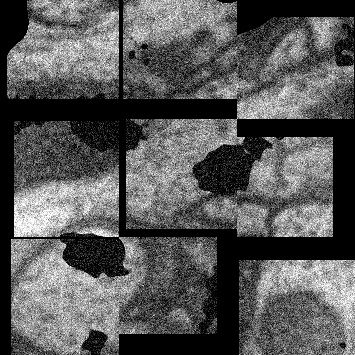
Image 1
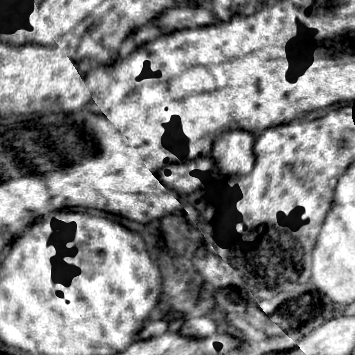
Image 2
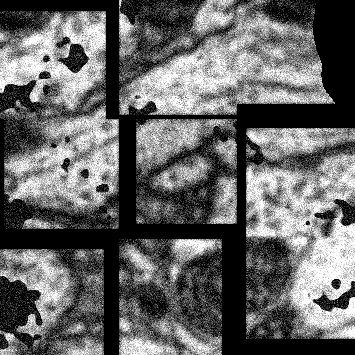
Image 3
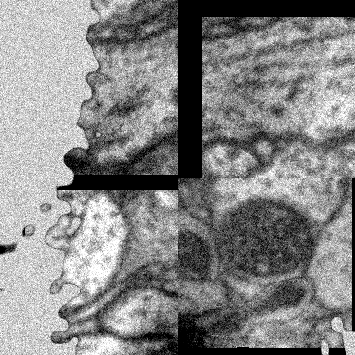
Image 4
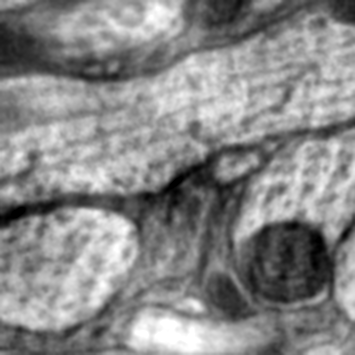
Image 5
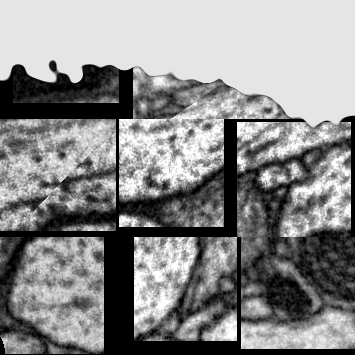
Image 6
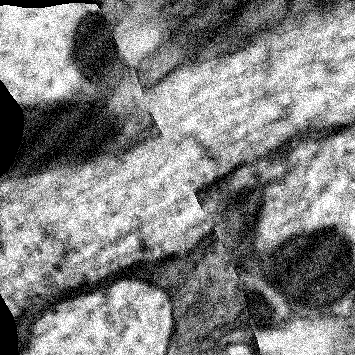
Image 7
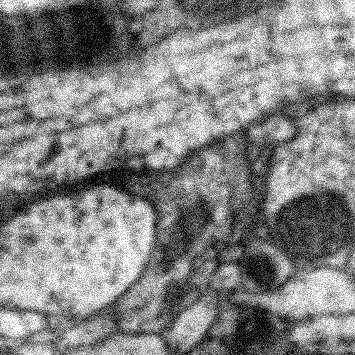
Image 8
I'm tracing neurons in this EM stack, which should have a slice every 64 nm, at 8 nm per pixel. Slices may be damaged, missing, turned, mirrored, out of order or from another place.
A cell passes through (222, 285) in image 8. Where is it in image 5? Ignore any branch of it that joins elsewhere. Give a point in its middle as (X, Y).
(189, 305)

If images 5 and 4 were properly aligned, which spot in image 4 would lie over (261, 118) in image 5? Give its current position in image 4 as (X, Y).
(260, 117)

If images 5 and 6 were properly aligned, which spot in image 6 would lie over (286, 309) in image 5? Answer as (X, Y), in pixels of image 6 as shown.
(348, 308)

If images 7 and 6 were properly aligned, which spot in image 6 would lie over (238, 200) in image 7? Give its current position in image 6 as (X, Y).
(267, 193)

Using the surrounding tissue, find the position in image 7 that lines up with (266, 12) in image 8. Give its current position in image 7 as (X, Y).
(262, 50)

